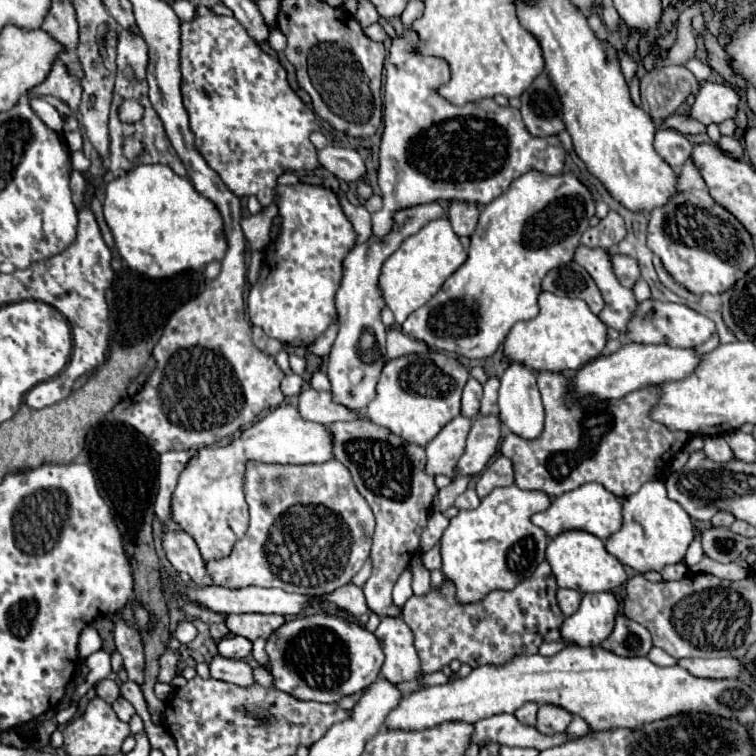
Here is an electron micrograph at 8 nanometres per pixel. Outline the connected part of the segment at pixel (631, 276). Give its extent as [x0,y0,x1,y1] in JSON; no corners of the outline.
[611,255,639,287]

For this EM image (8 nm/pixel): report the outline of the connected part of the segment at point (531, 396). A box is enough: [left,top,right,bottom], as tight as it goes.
[499,361,545,439]

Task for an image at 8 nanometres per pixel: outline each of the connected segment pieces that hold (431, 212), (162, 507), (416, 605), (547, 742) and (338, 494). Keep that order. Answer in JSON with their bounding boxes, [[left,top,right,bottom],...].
[[327,203,443,413],[155,449,197,529],[403,561,565,673],[473,713,577,751],[207,459,375,597]]

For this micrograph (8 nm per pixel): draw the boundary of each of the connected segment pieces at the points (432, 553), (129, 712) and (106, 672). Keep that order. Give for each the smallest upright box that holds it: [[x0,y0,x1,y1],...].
[[423,543,441,569],[113,697,135,721],[73,649,111,699]]

